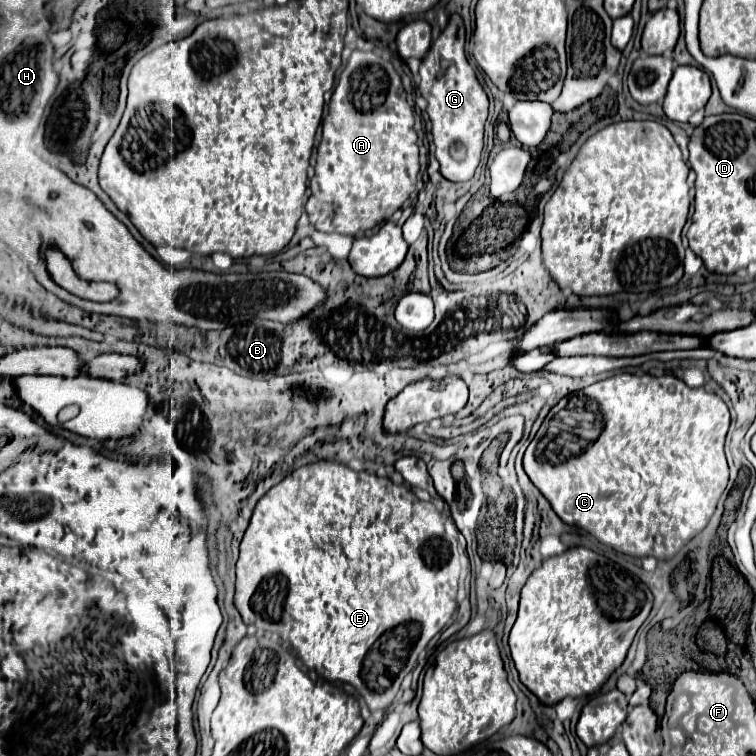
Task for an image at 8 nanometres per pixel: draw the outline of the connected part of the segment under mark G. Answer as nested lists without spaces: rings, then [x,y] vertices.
[[[451,15],[447,27],[433,41],[427,55],[419,65],[419,91],[425,97],[427,115],[433,123],[433,143],[437,147],[435,157],[441,163],[441,173],[449,181],[469,181],[479,165],[483,149],[483,125],[487,119],[487,95],[477,81],[473,67],[469,65],[463,45],[465,31],[461,31],[461,15]]]

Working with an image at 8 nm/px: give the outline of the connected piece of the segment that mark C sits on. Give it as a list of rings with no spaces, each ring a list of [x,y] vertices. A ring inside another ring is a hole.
[[[621,373],[585,387],[579,395],[571,393],[563,397],[545,417],[535,439],[529,443],[523,467],[535,487],[543,491],[553,511],[567,525],[591,533],[603,545],[625,555],[671,559],[705,529],[727,487],[729,467],[723,443],[729,421],[729,409],[723,399],[703,387],[691,389],[675,375],[637,377]],[[585,399],[595,399],[599,409],[583,411]],[[577,413],[581,419],[585,417],[591,427],[577,427]]]

